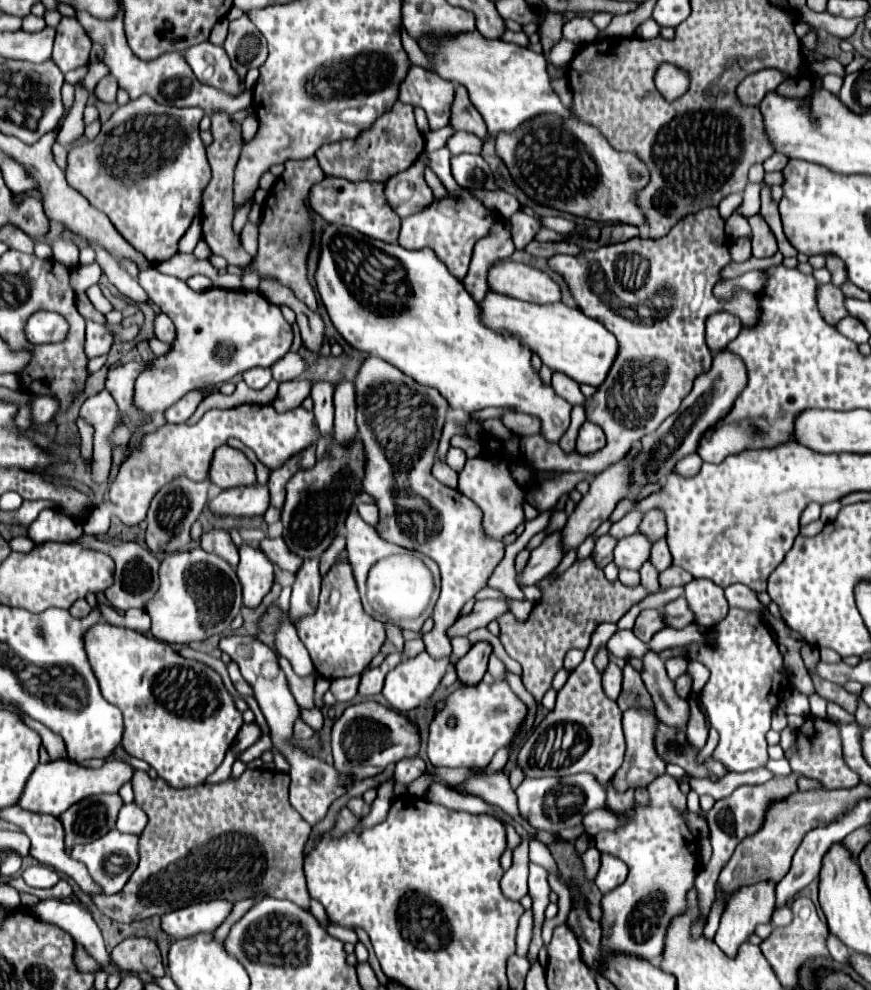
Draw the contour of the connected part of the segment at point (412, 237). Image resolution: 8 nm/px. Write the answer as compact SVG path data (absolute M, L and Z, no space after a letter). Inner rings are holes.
M440 148L436 152L430 152L428 158L430 158L430 168L442 180L442 184L446 186L450 196L442 198L442 200L434 200L432 204L428 204L420 212L402 218L398 244L402 248L408 248L408 250L418 250L418 248L426 248L426 246L432 248L440 256L440 260L444 260L448 270L458 280L464 280L464 276L468 274L468 266L470 266L470 256L472 256L474 244L480 238L488 236L492 226L502 222L502 216L496 214L494 210L486 208L476 196L472 196L468 190L464 190L464 188L460 188L456 184L456 180L452 176L452 170L450 170L452 154L450 154L448 148Z

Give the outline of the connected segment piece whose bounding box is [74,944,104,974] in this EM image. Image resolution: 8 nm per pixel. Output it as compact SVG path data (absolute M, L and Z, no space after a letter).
M76 944L74 946L74 962L76 962L76 968L80 970L80 972L100 972L100 970L104 970L104 966L102 964L98 964L90 954L88 954L88 950L82 946L82 944Z

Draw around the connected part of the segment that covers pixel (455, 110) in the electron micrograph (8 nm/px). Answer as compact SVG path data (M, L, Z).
M456 86L456 100L452 106L452 120L450 126L454 126L454 130L466 130L476 134L478 138L486 138L486 124L484 118L480 116L480 112L474 108L474 104L468 98L468 90L464 86Z

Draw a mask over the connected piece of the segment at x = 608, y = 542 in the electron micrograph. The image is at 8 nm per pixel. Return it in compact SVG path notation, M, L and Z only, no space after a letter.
M604 534L598 538L594 552L592 552L592 560L596 562L598 568L604 568L608 562L612 562L612 550L616 546L616 540L612 540L612 536Z

